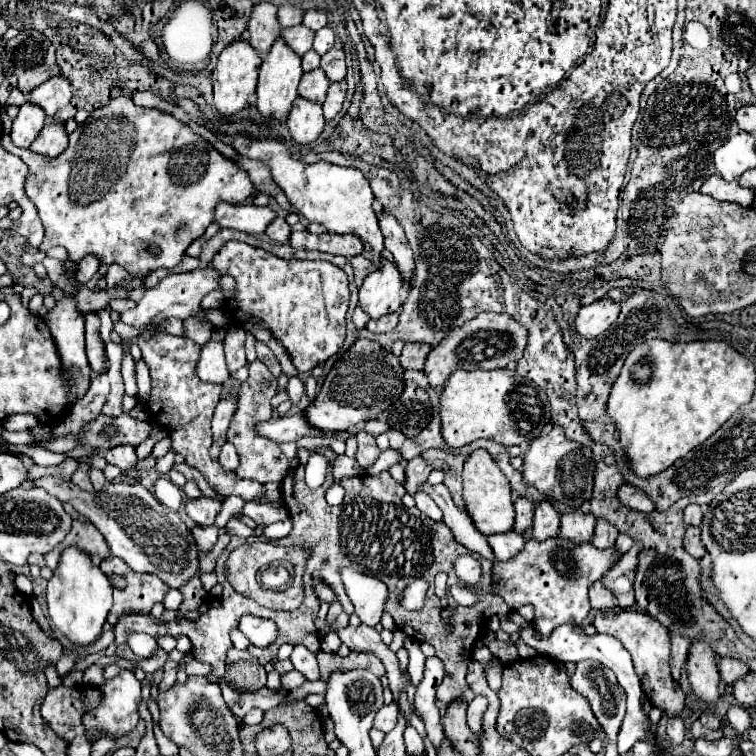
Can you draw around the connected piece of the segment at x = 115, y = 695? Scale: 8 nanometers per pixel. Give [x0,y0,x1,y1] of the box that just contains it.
[83,671,141,741]

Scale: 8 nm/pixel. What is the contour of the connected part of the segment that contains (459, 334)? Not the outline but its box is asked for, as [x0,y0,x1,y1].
[423,313,527,389]

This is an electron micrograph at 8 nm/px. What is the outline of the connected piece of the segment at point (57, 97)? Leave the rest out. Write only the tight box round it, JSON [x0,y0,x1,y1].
[29,75,73,117]

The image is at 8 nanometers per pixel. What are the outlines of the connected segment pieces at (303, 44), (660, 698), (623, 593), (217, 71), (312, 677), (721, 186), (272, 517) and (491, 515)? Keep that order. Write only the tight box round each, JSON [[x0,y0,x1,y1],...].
[[281,25,313,57],[593,611,685,717],[601,545,641,609],[213,41,261,117],[291,645,319,681],[701,175,755,207],[241,501,287,527],[461,449,515,537]]

